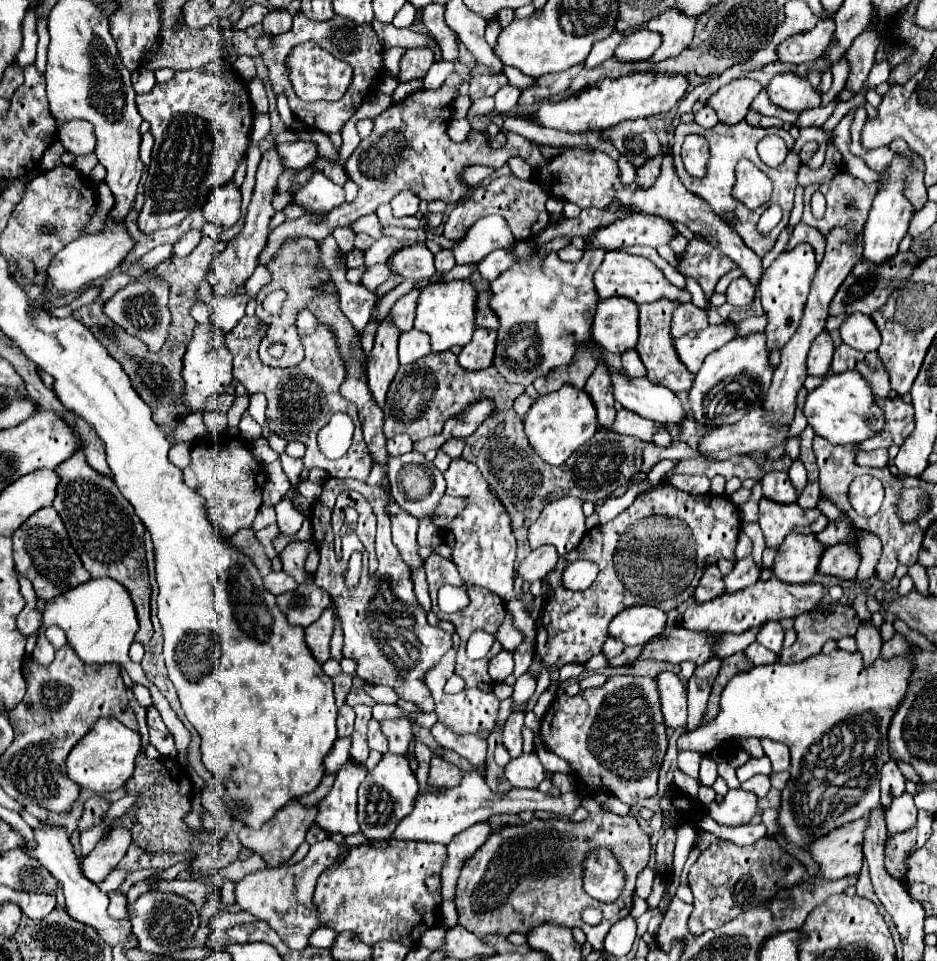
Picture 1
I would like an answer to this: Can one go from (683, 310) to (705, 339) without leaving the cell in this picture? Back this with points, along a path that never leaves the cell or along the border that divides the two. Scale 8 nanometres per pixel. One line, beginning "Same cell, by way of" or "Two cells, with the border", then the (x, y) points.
Two cells, with the border (675, 339), (679, 338), (680, 336), (683, 336), (684, 334), (688, 334), (688, 332), (697, 332), (703, 330), (704, 328), (707, 328), (709, 325)

